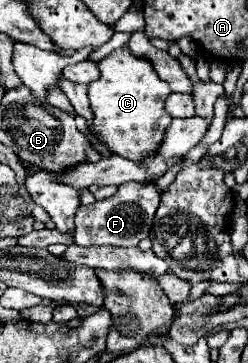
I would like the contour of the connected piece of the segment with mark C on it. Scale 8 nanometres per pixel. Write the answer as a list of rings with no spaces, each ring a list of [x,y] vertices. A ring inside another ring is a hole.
[[[128,45],[112,51],[98,63],[100,79],[88,85],[88,99],[94,111],[94,127],[92,131],[100,137],[102,143],[110,147],[112,153],[140,161],[152,153],[156,153],[164,129],[170,125],[172,117],[164,109],[164,101],[172,93],[168,83],[164,83],[152,63],[148,59],[140,59],[140,55],[132,55]]]

